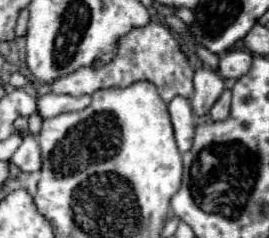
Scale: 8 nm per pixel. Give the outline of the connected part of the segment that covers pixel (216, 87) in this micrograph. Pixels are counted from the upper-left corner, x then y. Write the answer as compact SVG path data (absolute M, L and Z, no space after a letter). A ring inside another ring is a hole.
M201 67L199 71L195 71L193 87L195 87L195 91L191 95L191 107L197 117L203 117L209 113L215 99L219 99L219 95L223 93L225 83L217 71Z

